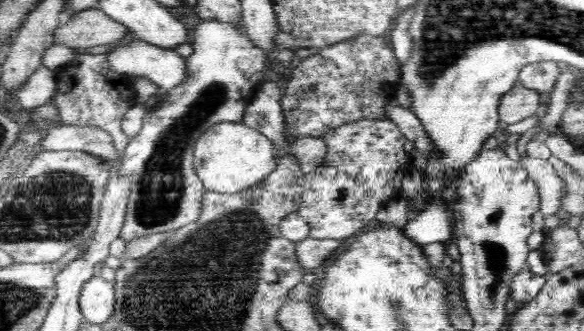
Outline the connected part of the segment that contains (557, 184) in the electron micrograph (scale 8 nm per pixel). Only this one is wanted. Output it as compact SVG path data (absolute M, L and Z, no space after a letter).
M526 156L521 157L521 162L538 188L539 210L543 217L556 215L556 211L561 209L561 199L565 194L565 183L559 173L554 171L552 164L546 159Z

